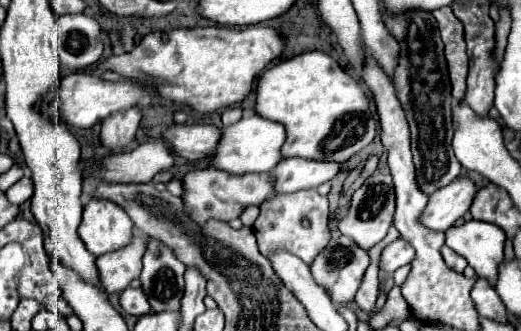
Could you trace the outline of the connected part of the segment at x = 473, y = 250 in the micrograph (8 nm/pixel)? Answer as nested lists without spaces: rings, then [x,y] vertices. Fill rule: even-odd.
[[[469,220],[461,226],[453,226],[447,232],[447,246],[465,256],[477,276],[495,286],[499,264],[503,262],[505,232],[499,226],[481,220]]]

